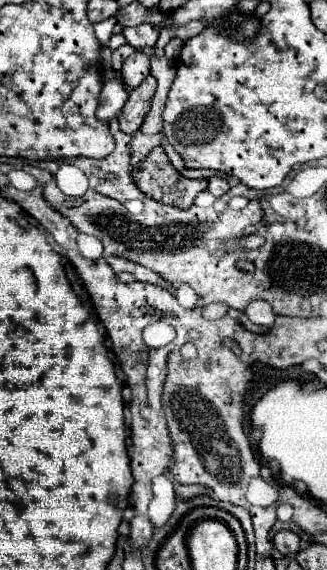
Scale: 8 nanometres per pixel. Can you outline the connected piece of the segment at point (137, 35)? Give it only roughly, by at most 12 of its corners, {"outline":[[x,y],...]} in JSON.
{"outline":[[137,25],[123,31],[127,43],[135,49],[153,47],[159,29]]}

